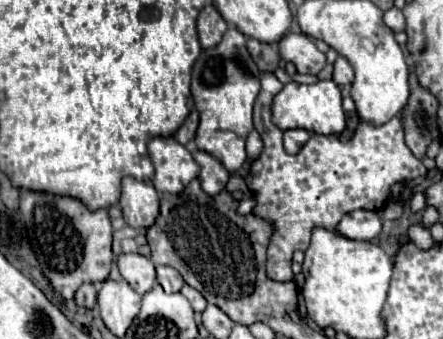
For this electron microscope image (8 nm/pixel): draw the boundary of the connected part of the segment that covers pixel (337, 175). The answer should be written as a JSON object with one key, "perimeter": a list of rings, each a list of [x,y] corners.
{"perimeter":[[[273,73],[261,75],[261,93],[255,103],[255,129],[263,139],[263,149],[251,163],[247,185],[257,203],[251,213],[273,225],[267,249],[267,275],[273,281],[285,283],[293,279],[293,253],[307,249],[313,229],[335,229],[343,215],[355,209],[383,209],[393,183],[425,175],[427,169],[405,145],[401,115],[395,115],[385,125],[363,121],[347,143],[339,141],[335,135],[313,133],[297,155],[285,153],[283,131],[271,121],[273,97],[281,89],[283,83]]]}

